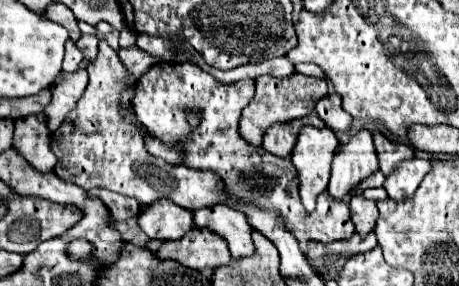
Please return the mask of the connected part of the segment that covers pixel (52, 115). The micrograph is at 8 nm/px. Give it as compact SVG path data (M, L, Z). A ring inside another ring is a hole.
M84 58L76 72L60 72L56 76L56 82L50 86L52 100L44 108L46 124L50 132L56 132L60 128L58 124L62 124L66 114L72 110L72 106L78 102L80 94L84 92L84 86L88 82L88 74L86 74L88 64L90 62Z

